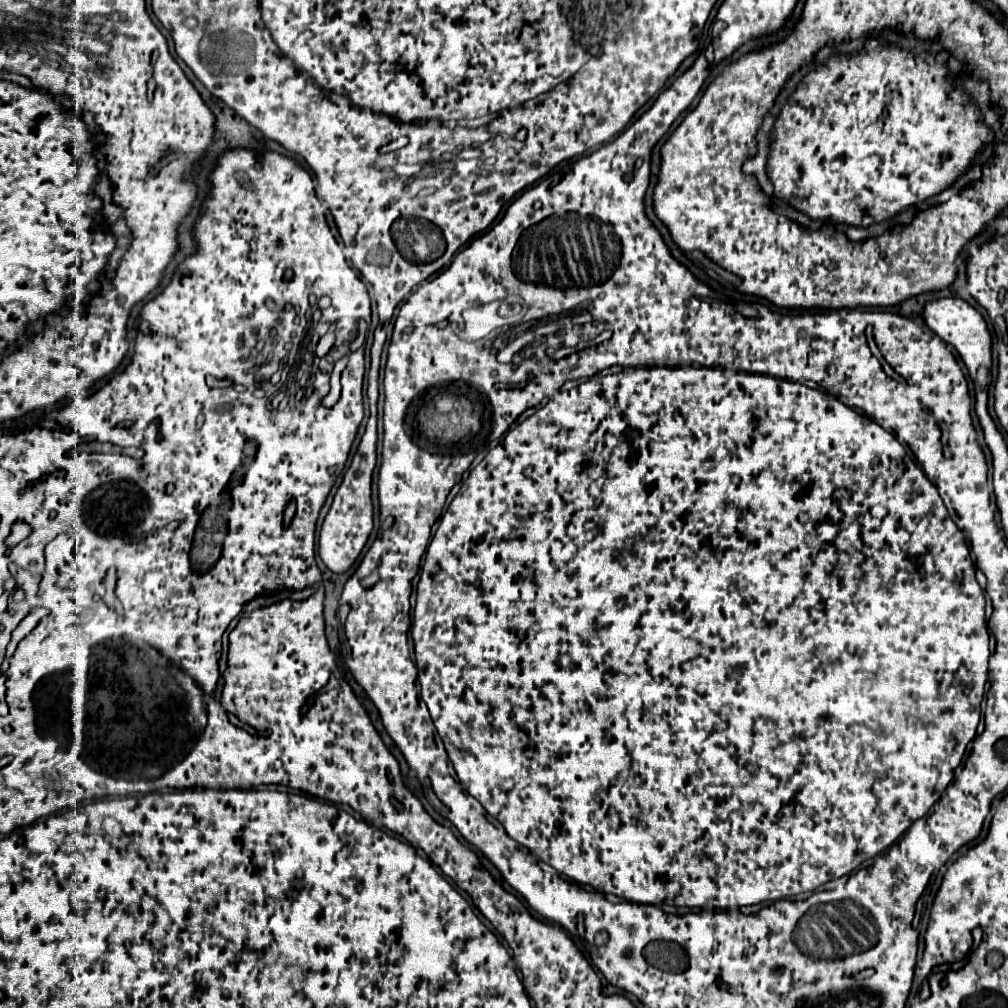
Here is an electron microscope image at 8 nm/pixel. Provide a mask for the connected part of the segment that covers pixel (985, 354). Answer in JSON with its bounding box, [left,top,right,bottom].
[922,297,991,380]

